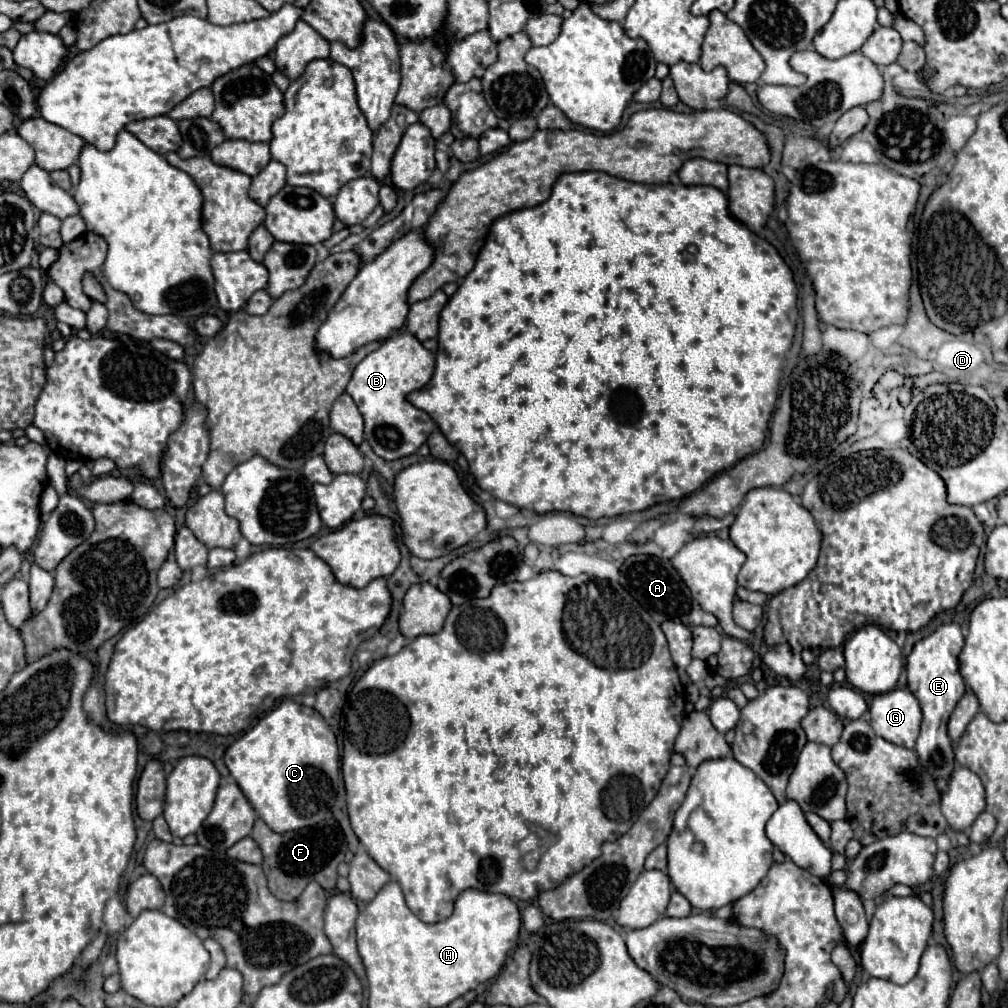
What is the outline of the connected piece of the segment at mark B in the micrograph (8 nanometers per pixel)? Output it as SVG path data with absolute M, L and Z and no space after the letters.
M409 332L391 336L385 344L381 344L381 348L367 354L353 370L353 378L347 384L347 394L355 400L365 420L365 440L377 456L385 460L399 460L415 454L433 432L435 422L431 416L407 402L407 394L423 388L431 380L433 370L435 354L425 350L423 344Z

